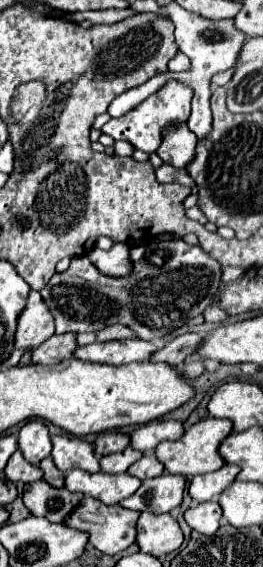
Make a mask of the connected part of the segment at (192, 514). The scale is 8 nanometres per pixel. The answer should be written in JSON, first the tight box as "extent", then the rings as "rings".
{"extent":[184,501,222,535],"rings":[[[212,501],[212,503],[194,503],[186,513],[184,513],[186,523],[202,533],[202,535],[214,535],[220,527],[222,521],[222,507]]]}

